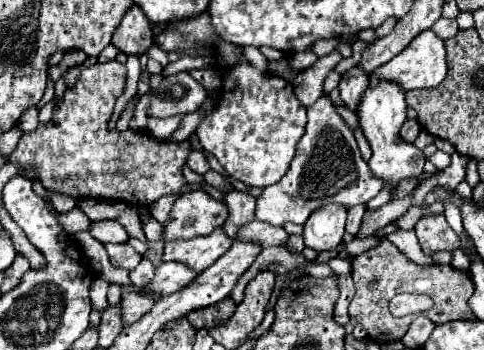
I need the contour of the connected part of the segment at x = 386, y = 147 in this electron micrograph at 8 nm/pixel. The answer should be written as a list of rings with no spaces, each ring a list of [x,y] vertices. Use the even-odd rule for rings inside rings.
[[[381,80],[375,88],[367,88],[357,104],[357,116],[359,116],[359,126],[367,138],[367,142],[371,144],[373,156],[369,160],[371,172],[381,178],[381,180],[389,180],[393,182],[393,190],[399,184],[401,178],[411,178],[411,176],[419,176],[423,174],[423,152],[417,150],[413,144],[407,144],[401,140],[399,136],[399,128],[401,124],[407,120],[405,112],[407,112],[407,102],[405,102],[405,90],[401,88],[401,84],[395,84],[391,80]]]

